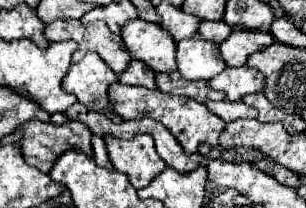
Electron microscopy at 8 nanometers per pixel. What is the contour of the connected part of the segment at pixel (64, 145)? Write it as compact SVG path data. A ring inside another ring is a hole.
M30 121L28 125L22 127L22 153L28 165L50 173L52 165L56 159L70 149L70 137L78 135L82 139L82 151L92 157L92 133L90 129L80 123L80 121L68 121L64 125L54 125L54 123L42 123L42 121Z

